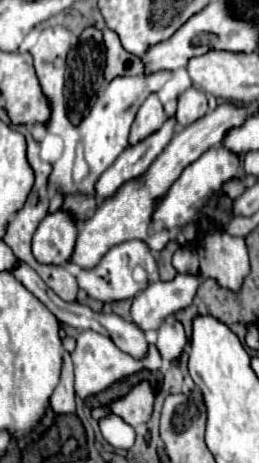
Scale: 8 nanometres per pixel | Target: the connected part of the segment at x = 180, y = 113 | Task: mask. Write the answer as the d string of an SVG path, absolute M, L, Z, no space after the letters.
M186 88L180 96L178 96L178 110L176 110L176 122L182 126L190 126L192 122L196 122L198 118L202 118L208 110L208 102L206 102L206 94L198 88Z

